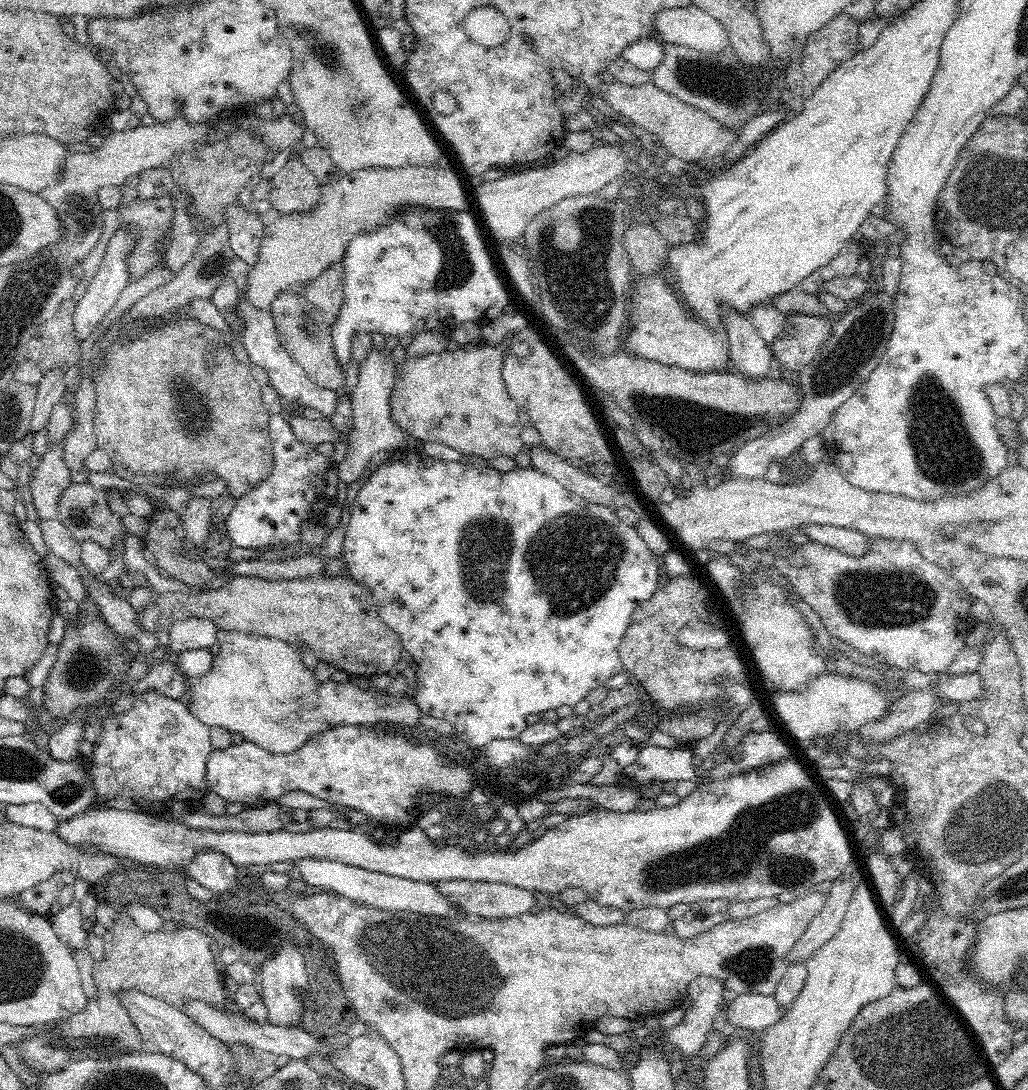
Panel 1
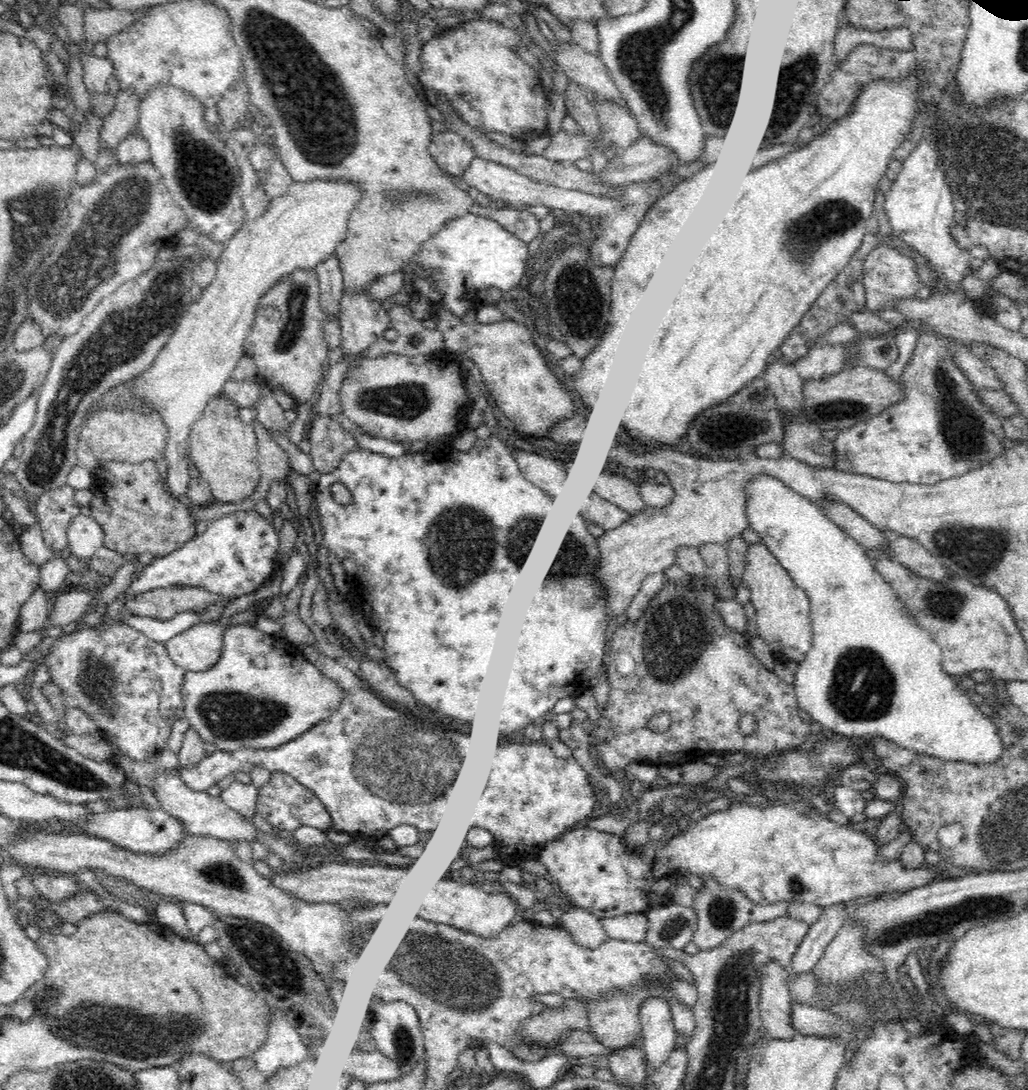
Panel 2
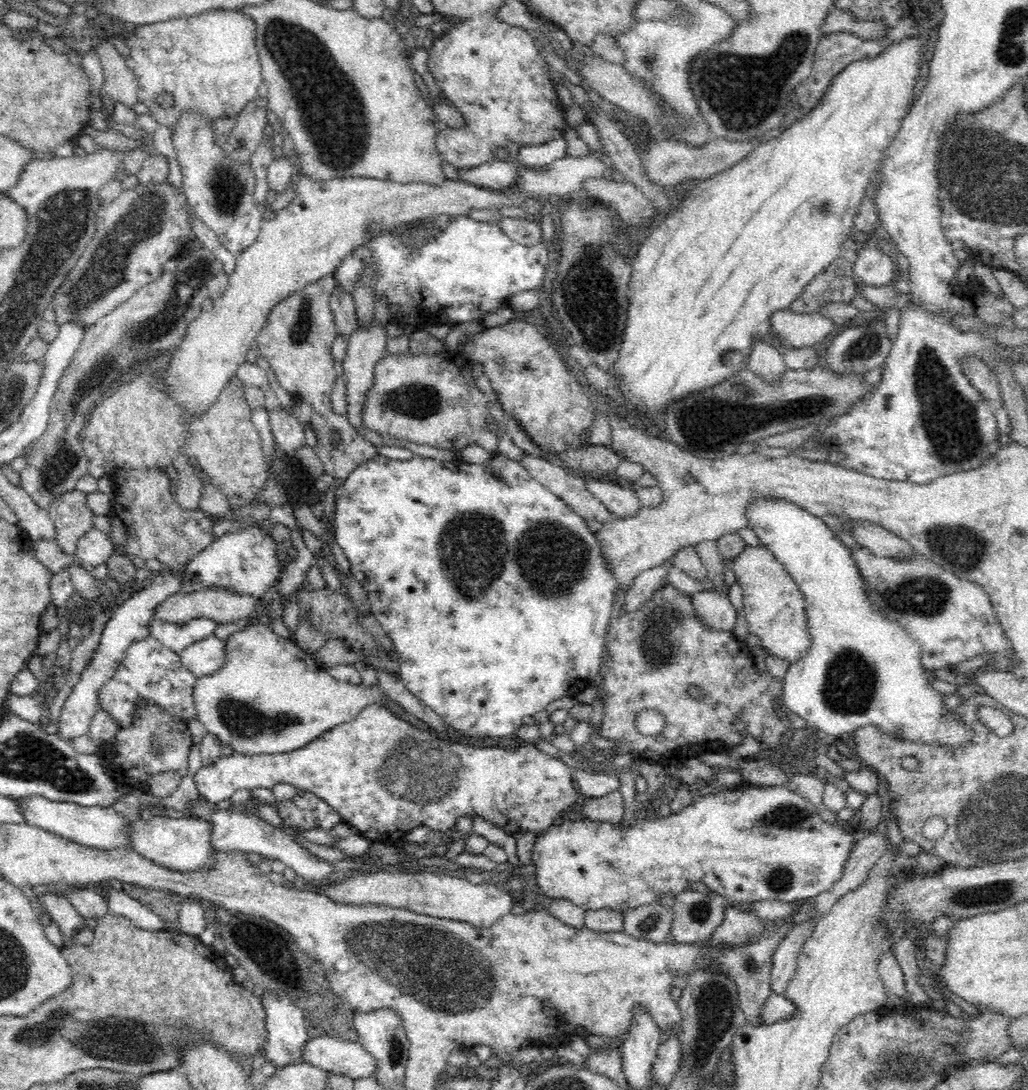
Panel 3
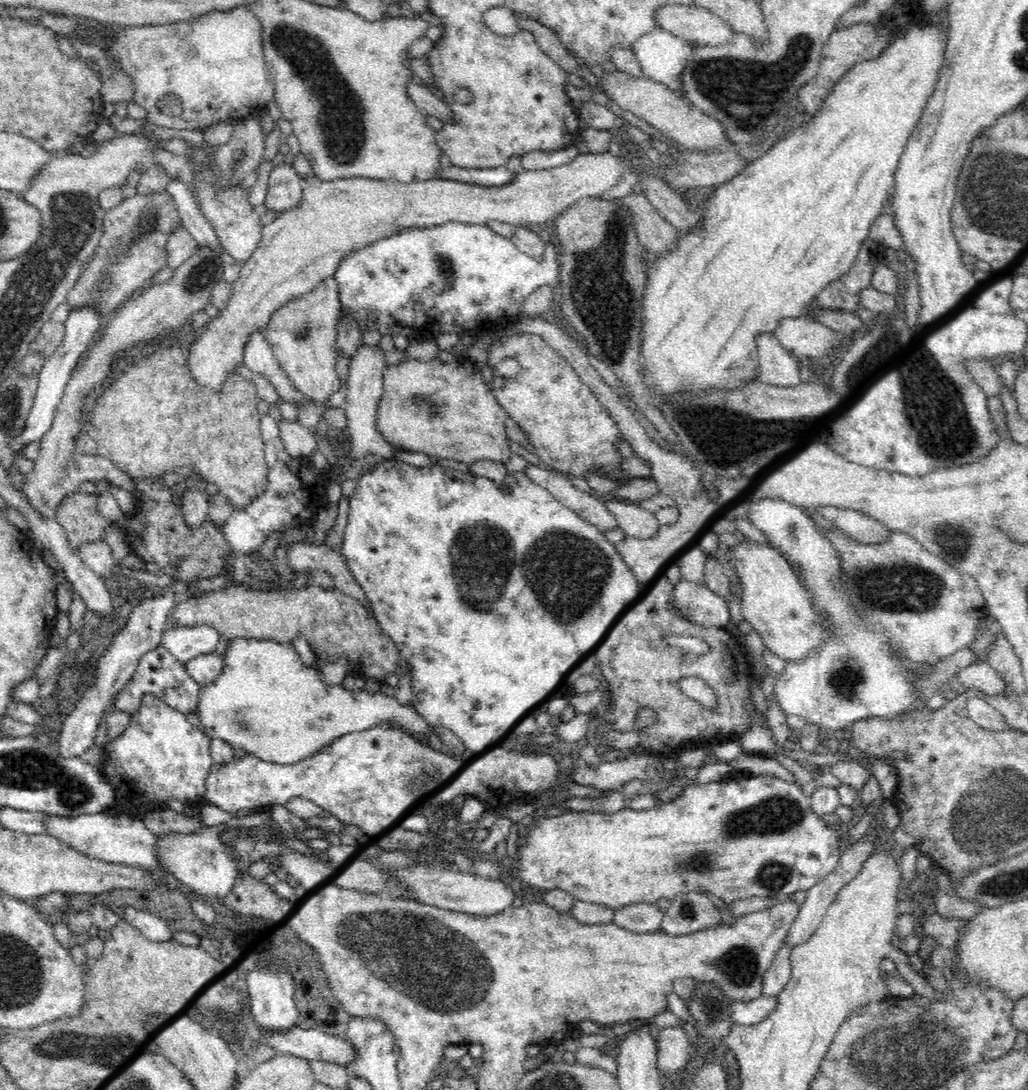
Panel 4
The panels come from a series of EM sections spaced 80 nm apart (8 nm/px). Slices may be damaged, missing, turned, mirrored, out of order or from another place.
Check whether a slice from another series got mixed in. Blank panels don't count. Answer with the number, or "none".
none

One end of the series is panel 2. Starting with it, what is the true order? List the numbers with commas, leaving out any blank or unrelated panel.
2, 3, 4, 1

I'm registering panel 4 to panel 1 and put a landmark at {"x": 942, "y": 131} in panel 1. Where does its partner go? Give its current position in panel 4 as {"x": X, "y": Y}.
{"x": 953, "y": 136}

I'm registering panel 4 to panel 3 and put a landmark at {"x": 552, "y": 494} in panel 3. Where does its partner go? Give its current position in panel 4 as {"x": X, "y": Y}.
{"x": 560, "y": 503}

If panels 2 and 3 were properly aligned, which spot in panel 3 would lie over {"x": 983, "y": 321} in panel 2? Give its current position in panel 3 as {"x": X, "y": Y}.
{"x": 968, "y": 315}

